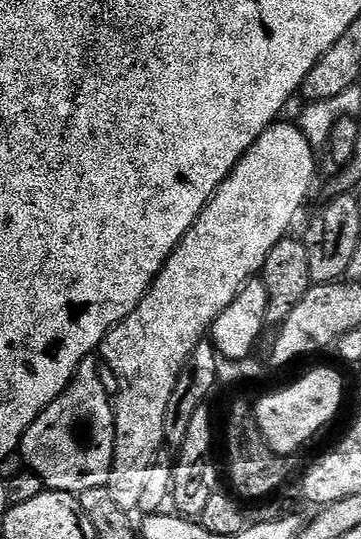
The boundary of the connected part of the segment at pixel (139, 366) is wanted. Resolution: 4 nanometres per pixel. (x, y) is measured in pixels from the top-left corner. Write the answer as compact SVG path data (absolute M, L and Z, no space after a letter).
M278 122L268 128L263 134L259 134L259 138L251 146L251 150L247 150L247 154L243 154L243 158L235 166L235 170L231 170L231 174L220 186L217 192L209 200L209 204L199 214L199 218L191 226L191 230L187 230L187 234L179 242L179 246L167 258L167 262L163 266L163 270L153 285L147 290L145 297L139 302L139 306L135 306L135 310L131 314L127 314L127 318L123 318L115 327L105 336L105 341L101 343L99 356L109 363L111 371L117 375L117 392L115 388L115 458L113 459L113 469L111 470L111 478L108 482L108 488L115 497L115 503L123 506L123 510L129 513L136 513L136 508L140 506L141 499L145 496L145 491L149 488L149 479L152 478L153 472L149 467L153 464L153 459L157 456L157 451L163 448L165 444L165 431L163 430L163 417L167 410L167 402L171 399L171 390L175 390L175 382L179 378L179 374L183 370L183 366L187 362L187 358L195 350L195 346L199 341L206 339L207 333L213 327L213 320L219 318L219 314L223 314L223 310L227 310L227 306L231 306L231 302L235 302L235 298L241 292L241 287L248 280L254 279L260 273L262 266L267 262L267 254L271 254L271 250L275 250L275 246L281 240L286 239L290 235L289 227L293 224L293 219L301 212L301 207L305 204L305 199L309 196L309 191L313 188L313 179L317 176L317 156L313 143L306 138L303 130L296 123L284 124Z

